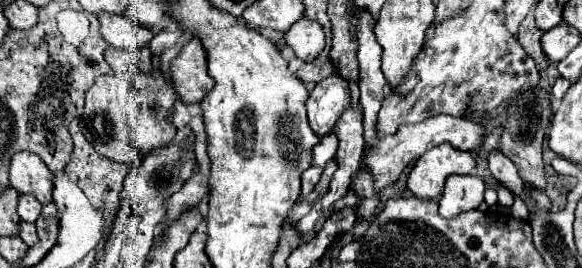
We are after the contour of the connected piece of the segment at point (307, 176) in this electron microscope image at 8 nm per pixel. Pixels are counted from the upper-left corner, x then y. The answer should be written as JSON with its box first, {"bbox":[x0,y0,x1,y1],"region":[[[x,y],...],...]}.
{"bbox":[301,167,321,197],"region":[[[309,167],[303,175],[301,175],[301,197],[309,195],[313,191],[313,187],[317,185],[319,181],[319,173],[321,173],[321,167]]]}

